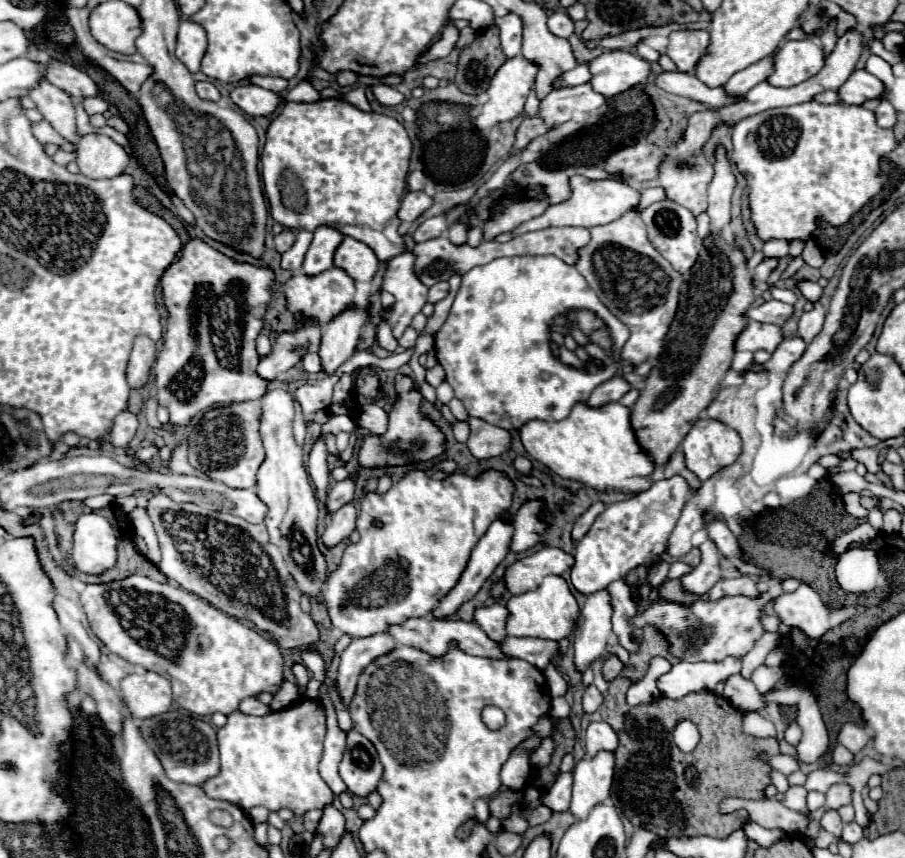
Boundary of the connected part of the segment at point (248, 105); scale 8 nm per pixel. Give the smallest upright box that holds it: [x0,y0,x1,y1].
[230,85,282,117]

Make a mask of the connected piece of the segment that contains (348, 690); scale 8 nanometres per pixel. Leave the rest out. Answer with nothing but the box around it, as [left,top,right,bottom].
[338,633,394,705]

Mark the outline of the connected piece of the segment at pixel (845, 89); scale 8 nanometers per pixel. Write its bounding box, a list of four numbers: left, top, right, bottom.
[838,69,884,105]

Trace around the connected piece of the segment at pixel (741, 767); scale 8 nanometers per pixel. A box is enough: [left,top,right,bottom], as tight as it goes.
[600,675,778,839]

